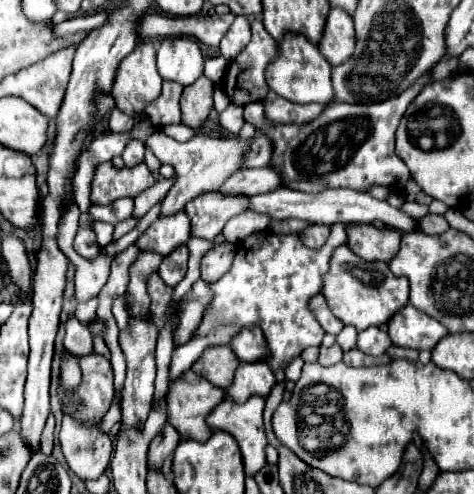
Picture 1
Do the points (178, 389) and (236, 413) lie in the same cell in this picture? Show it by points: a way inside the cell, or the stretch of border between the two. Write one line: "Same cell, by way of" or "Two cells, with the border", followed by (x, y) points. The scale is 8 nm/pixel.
Two cells, with the border (212, 430), (206, 423), (206, 417), (226, 397)

